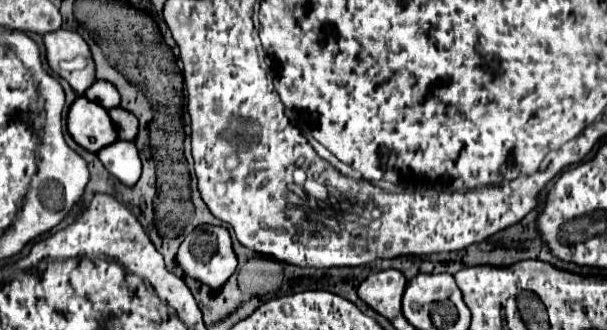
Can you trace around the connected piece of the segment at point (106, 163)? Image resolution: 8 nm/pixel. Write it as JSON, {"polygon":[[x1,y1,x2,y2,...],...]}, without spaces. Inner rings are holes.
{"polygon":[[115,141,111,147,99,151,103,167,127,187,133,187,141,175,141,159,135,143]]}

